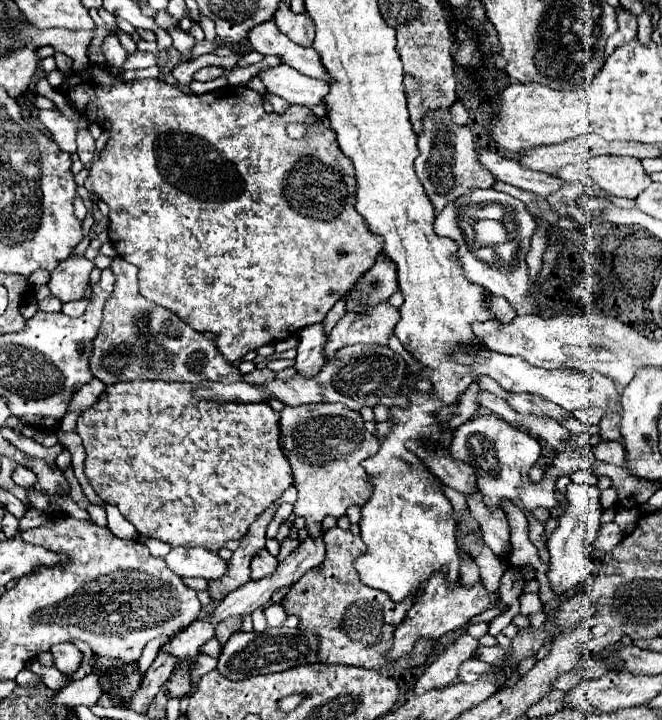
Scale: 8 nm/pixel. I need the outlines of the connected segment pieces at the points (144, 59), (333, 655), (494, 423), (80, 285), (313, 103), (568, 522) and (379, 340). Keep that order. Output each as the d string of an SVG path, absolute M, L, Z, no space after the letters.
M137 51L133 55L127 57L127 61L123 63L123 69L143 69L143 67L151 67L155 65L157 57L153 53L143 53L143 51Z
M333 527L325 531L325 549L325 563L307 571L287 591L283 601L283 609L289 615L299 617L297 627L319 637L319 661L355 665L379 673L405 673L415 667L423 667L437 647L437 643L431 643L429 639L419 639L419 643L415 643L415 651L407 655L407 659L401 659L399 663L387 663L387 651L391 651L393 631L413 607L417 595L411 595L411 599L403 599L403 603L393 603L387 593L361 585L359 575L353 569L353 562L366 552L367 546L359 535Z
M477 415L457 427L453 431L453 443L449 447L449 453L453 455L453 459L469 463L475 469L477 485L489 511L501 509L501 501L505 499L513 501L513 505L517 505L521 511L533 511L537 507L551 509L559 505L555 497L557 479L541 479L539 483L533 483L527 475L527 471L537 463L541 455L541 445L537 443L537 439L521 431L519 427L511 427L497 415Z
M69 255L63 263L59 263L59 267L55 267L55 271L51 271L51 281L47 283L51 295L57 297L61 303L81 299L93 267L93 261Z
M279 65L273 69L265 69L259 73L263 83L267 85L267 91L273 95L279 95L281 99L287 99L287 103L295 105L307 105L315 111L317 117L327 119L327 107L323 103L329 83L319 81L307 75L301 75L289 65Z
M569 483L567 485L567 499L569 505L565 507L563 517L557 521L557 529L555 533L549 537L547 541L547 549L549 549L549 583L551 589L557 597L565 595L569 589L577 587L579 583L583 583L587 577L591 577L595 573L595 565L589 559L589 549L587 549L587 541L593 543L599 535L599 519L601 519L601 503L599 503L599 489L597 485L577 485L577 483Z
M389 303L371 307L363 315L343 315L323 347L325 361L331 361L335 357L335 351L339 351L341 347L355 343L375 343L387 347L395 323L399 323L399 311Z

